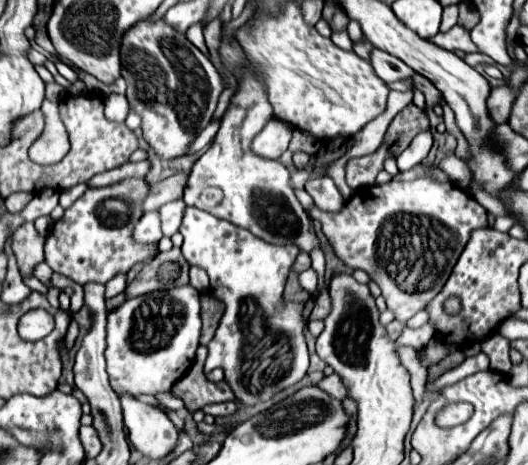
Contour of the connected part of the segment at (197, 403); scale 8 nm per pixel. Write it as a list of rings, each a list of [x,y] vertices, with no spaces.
[[[197,363],[191,367],[191,371],[187,371],[187,375],[183,375],[183,379],[179,379],[179,383],[175,383],[175,387],[171,387],[171,393],[183,401],[189,413],[195,413],[211,403],[225,403],[235,399],[227,383],[207,381]]]

